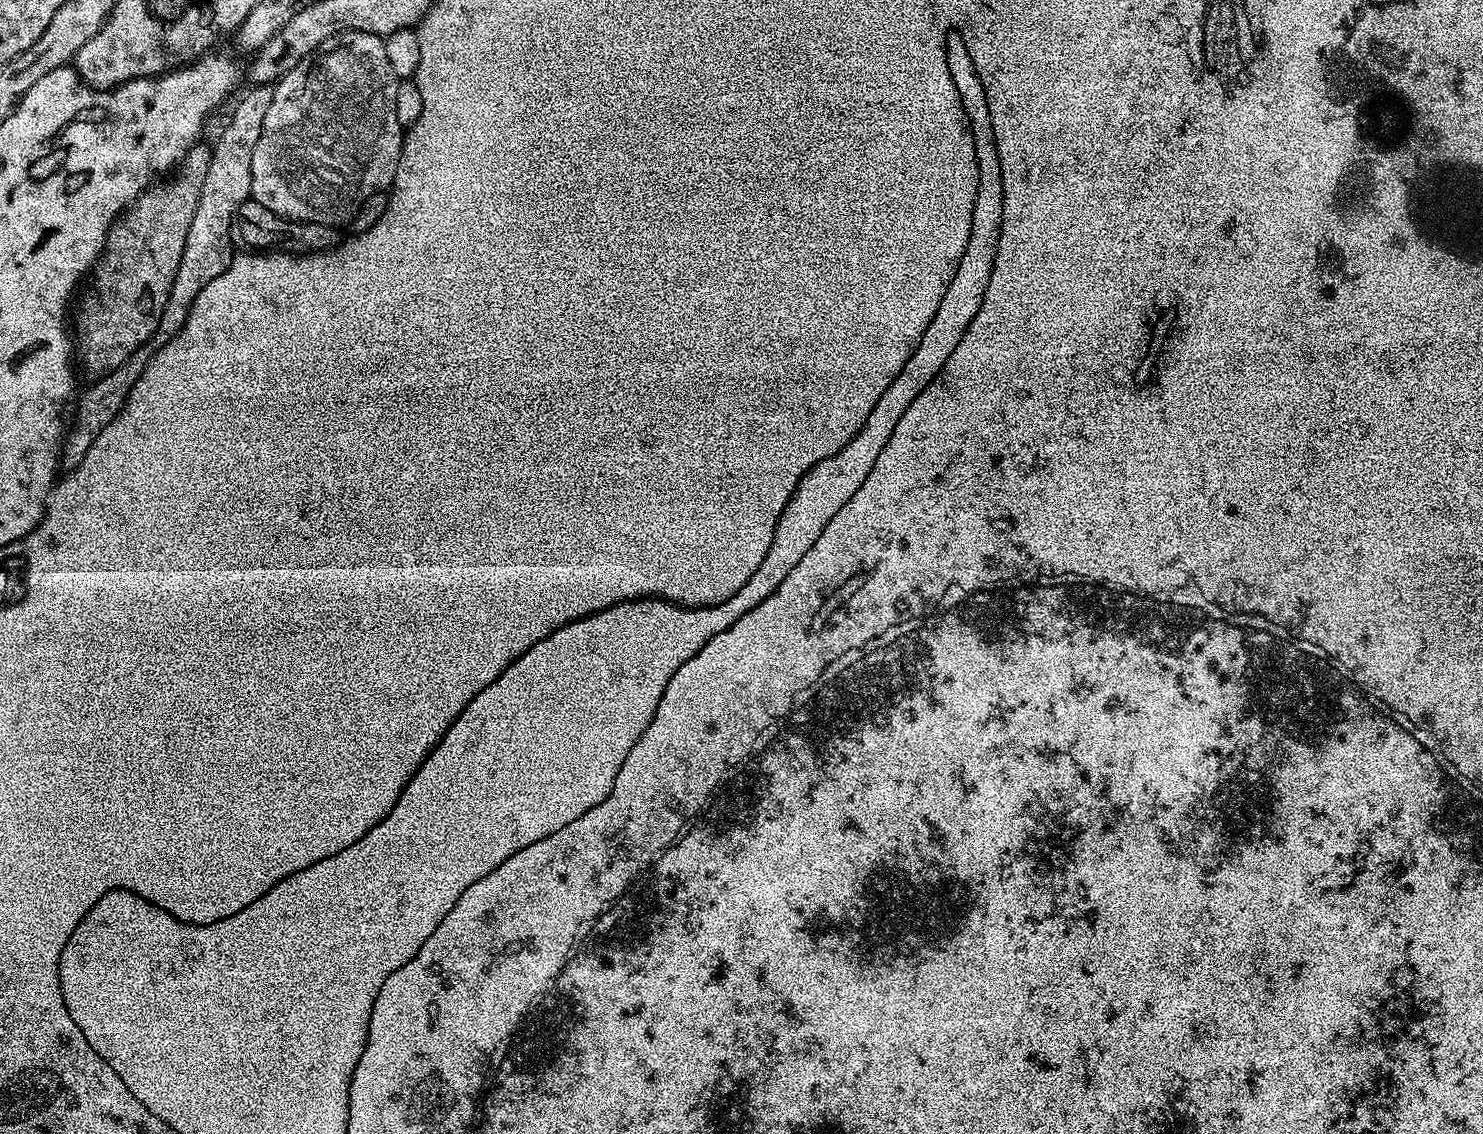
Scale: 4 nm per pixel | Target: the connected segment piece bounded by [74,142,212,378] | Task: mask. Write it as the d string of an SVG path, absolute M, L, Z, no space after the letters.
M196 143L180 161L178 171L163 182L153 183L147 188L124 209L108 231L104 251L100 253L100 259L90 273L92 288L85 287L74 304L74 348L78 353L79 367L84 367L89 377L99 378L122 366L130 354L137 352L156 335L162 310L166 310L166 298L170 298L170 286L174 286L174 274L178 274L178 262L182 262L182 250L186 250L186 233L190 230L194 210L198 210L198 198L202 198L202 182L206 182L206 170L210 167L211 157L212 149L207 143Z

